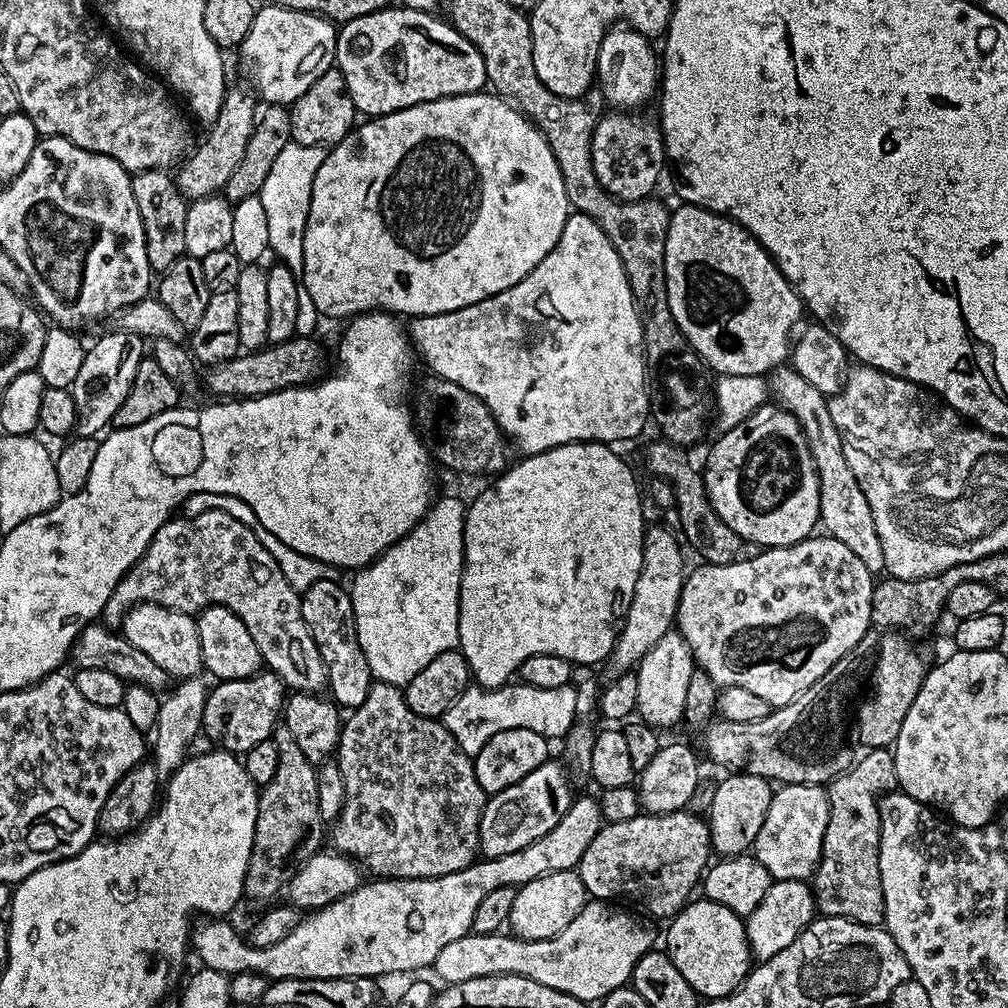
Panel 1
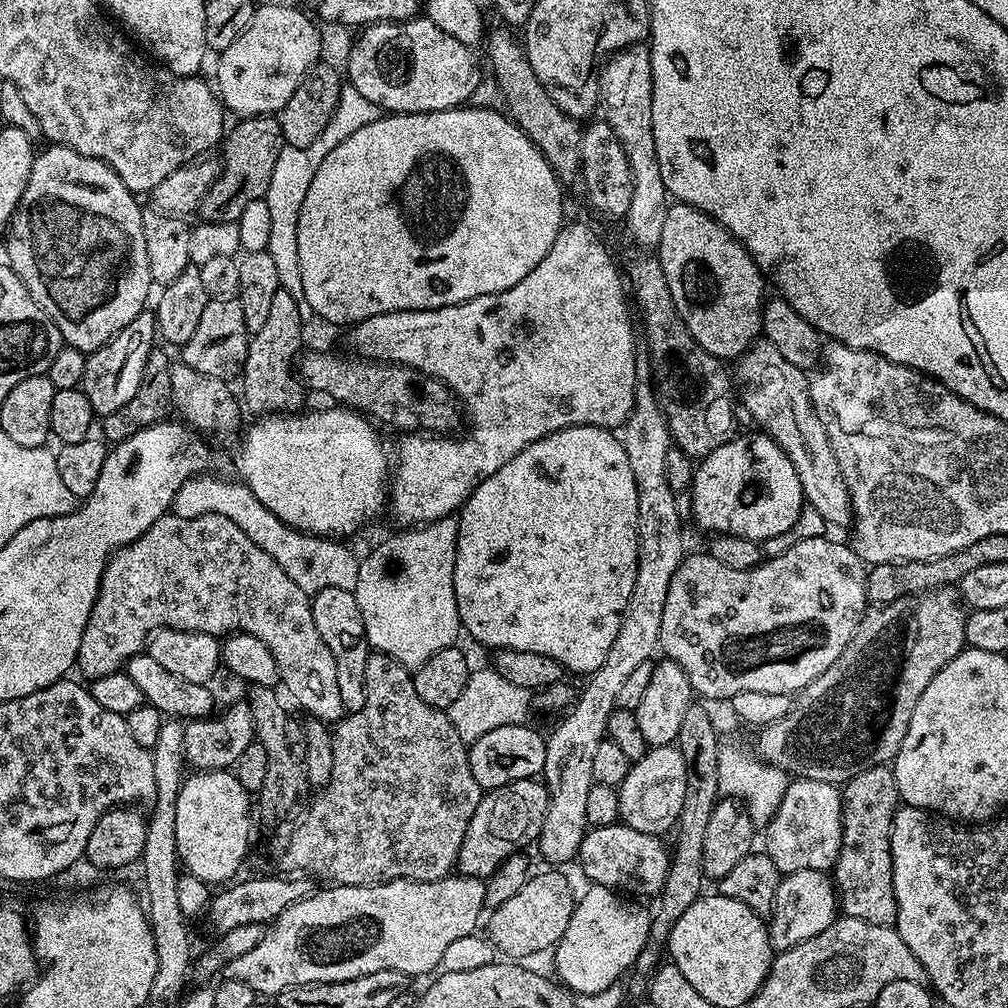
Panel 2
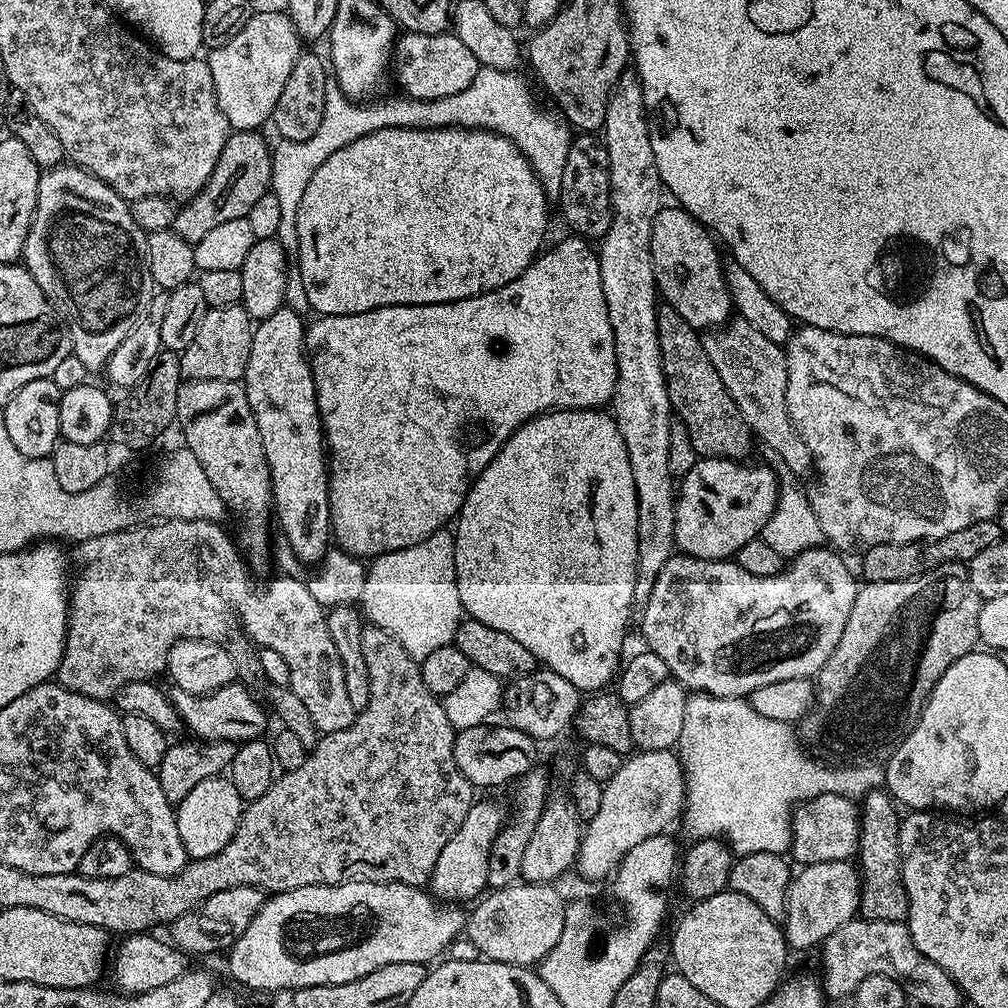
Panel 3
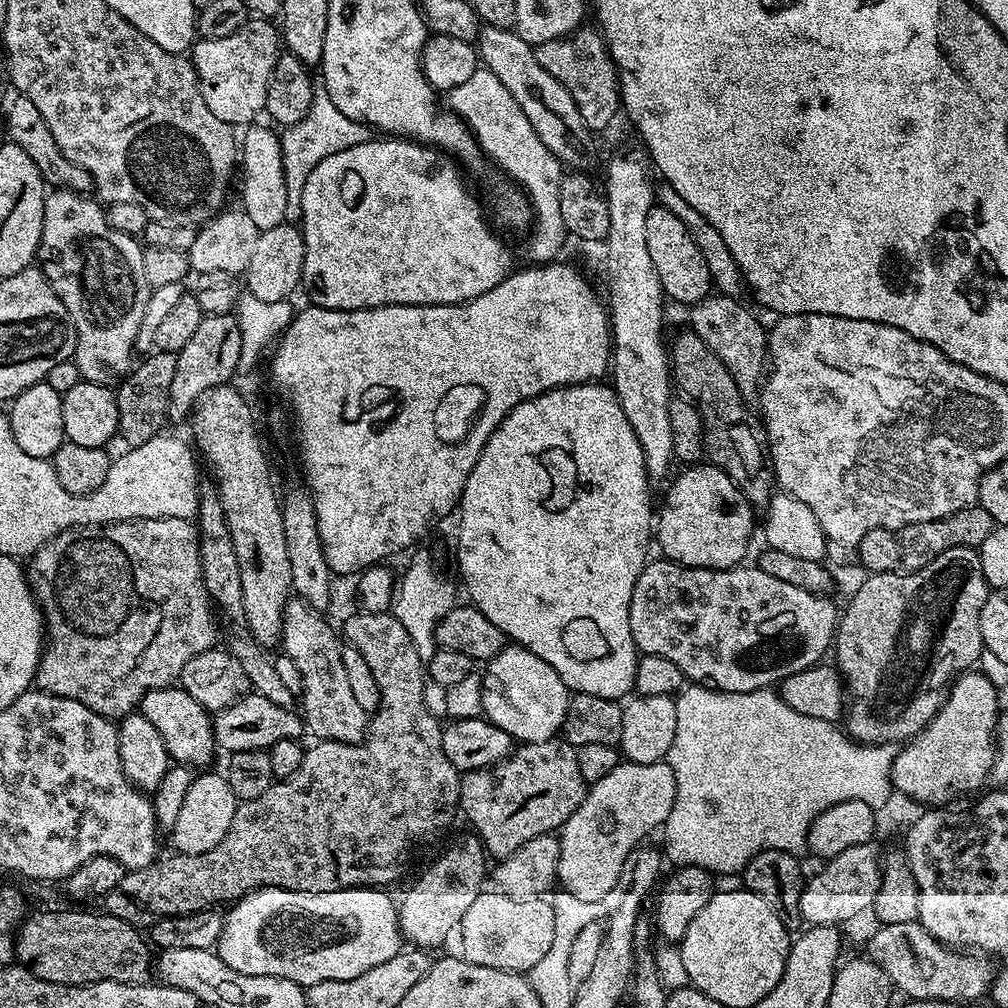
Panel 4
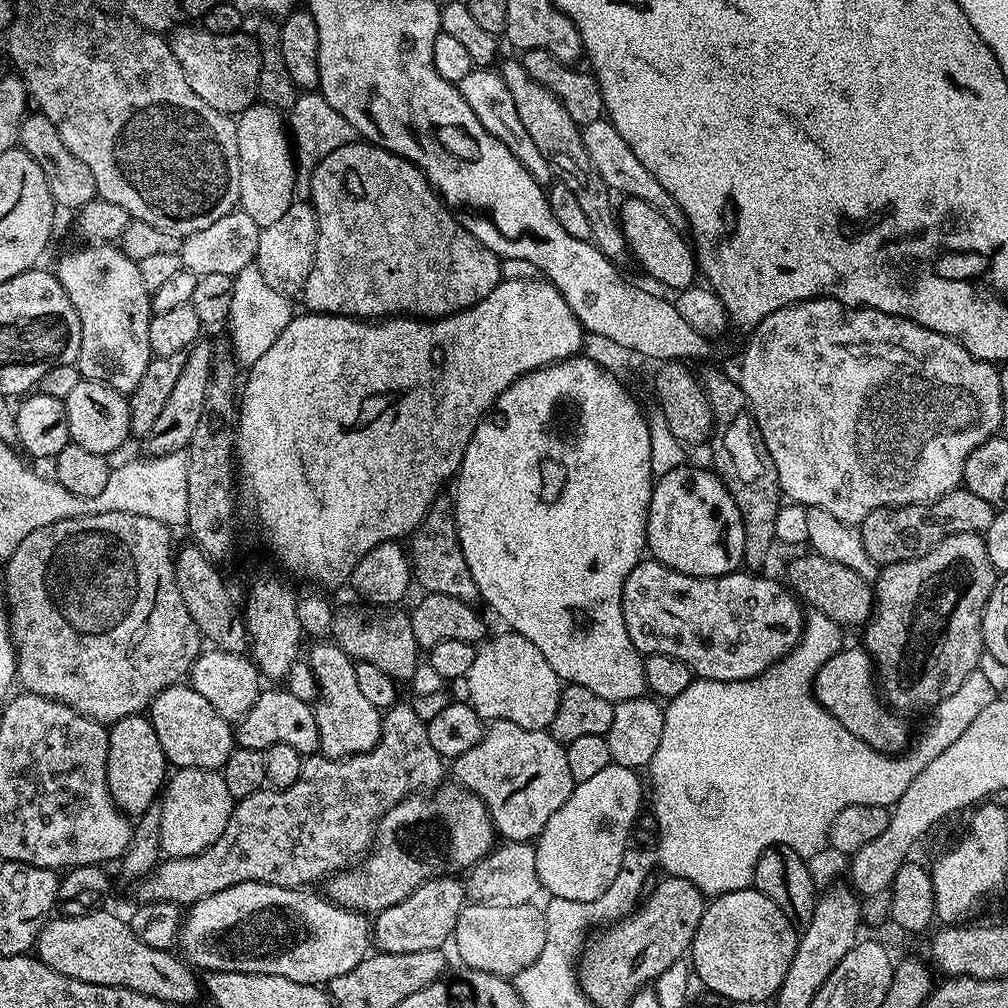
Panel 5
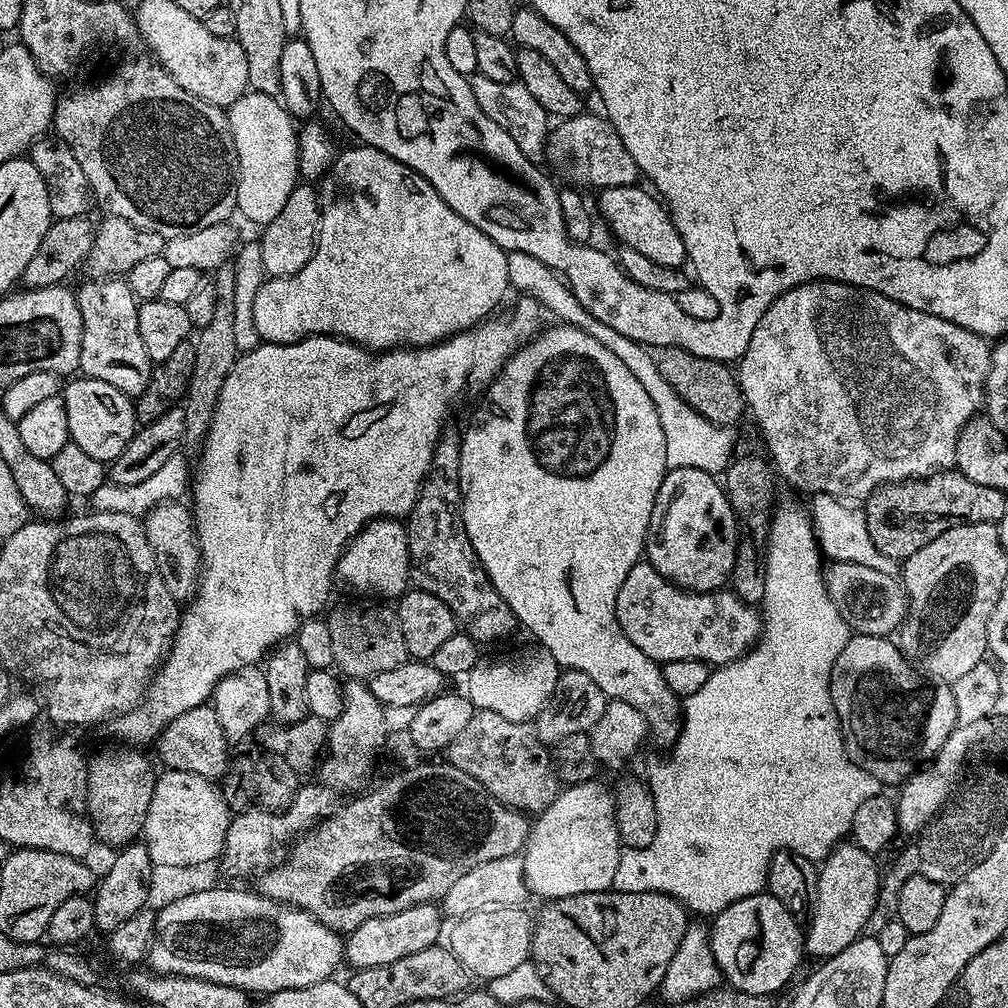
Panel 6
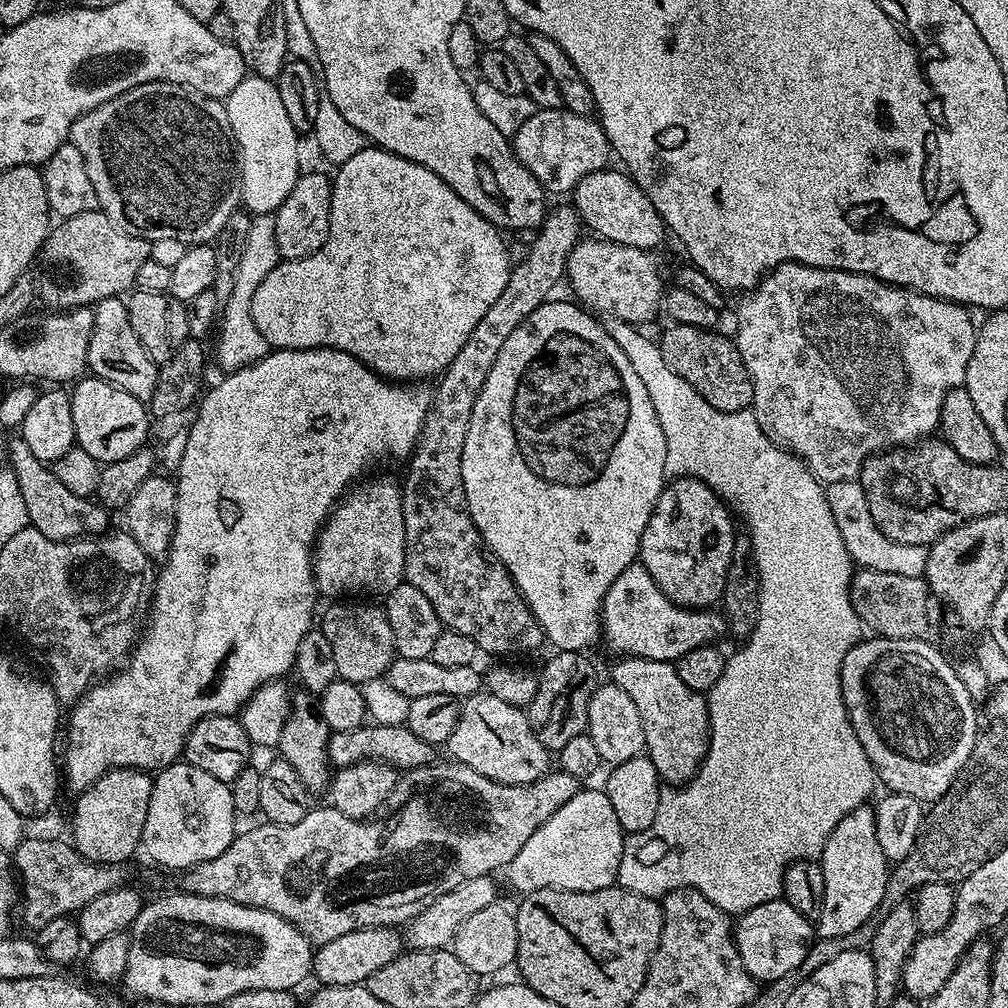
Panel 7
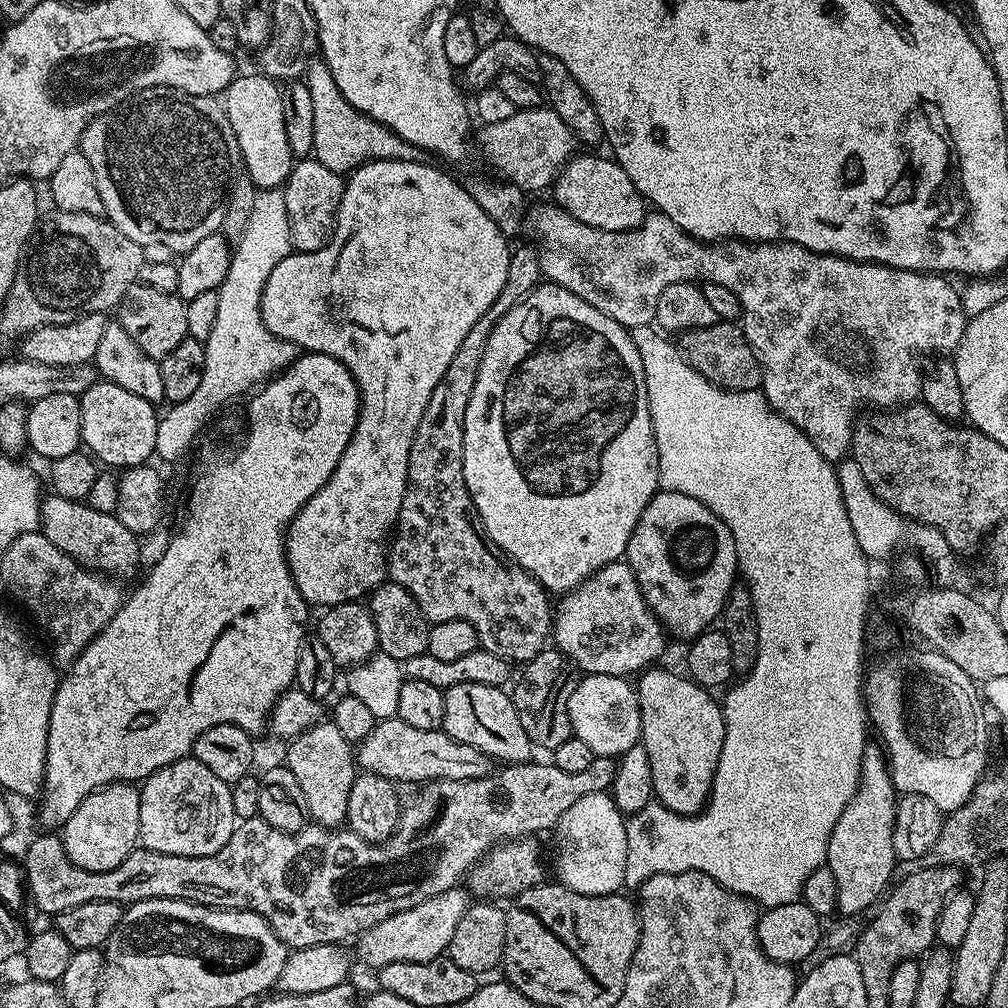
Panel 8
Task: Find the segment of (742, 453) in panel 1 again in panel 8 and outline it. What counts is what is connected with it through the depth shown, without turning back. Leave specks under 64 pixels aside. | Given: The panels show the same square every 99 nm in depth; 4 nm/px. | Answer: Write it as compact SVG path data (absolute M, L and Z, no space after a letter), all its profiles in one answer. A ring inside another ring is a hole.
M657 491L656 497L648 503L646 510L642 510L642 518L638 518L638 526L634 526L634 534L630 534L630 542L628 543L628 551L626 553L626 562L634 570L634 574L638 578L638 586L642 590L642 594L646 598L646 602L650 606L652 613L660 619L664 625L665 633L677 636L683 642L691 642L702 633L709 631L719 621L720 612L724 609L726 598L730 594L730 590L738 580L738 561L736 559L736 547L734 546L734 538L730 534L730 530L719 520L716 515L711 512L702 502L698 502L698 498L690 498L681 492Z

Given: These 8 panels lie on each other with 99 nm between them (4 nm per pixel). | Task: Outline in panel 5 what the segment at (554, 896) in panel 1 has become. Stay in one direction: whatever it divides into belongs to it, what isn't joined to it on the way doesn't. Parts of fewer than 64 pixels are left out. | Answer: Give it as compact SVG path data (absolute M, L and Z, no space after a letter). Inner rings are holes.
M465 903L458 914L454 945L465 969L485 972L491 976L514 978L546 946L546 922L544 913L535 903L522 906L490 906L489 904Z

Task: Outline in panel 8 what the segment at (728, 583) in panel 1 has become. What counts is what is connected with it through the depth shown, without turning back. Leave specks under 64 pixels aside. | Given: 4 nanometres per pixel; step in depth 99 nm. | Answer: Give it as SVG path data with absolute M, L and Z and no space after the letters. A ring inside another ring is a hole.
M623 559L602 566L559 600L552 617L551 639L581 673L628 678L631 672L639 674L655 665L663 654L664 625L650 610L634 570Z

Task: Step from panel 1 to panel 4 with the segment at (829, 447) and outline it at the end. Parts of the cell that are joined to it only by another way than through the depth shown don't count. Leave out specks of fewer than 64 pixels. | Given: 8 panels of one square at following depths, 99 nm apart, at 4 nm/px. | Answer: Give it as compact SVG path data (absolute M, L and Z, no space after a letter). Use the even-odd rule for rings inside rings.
M709 294L687 309L687 327L698 334L698 338L702 338L702 342L718 354L718 358L722 358L741 394L752 398L759 393L766 376L766 365L769 363L768 332L756 321L755 314L740 303L744 302L734 296Z

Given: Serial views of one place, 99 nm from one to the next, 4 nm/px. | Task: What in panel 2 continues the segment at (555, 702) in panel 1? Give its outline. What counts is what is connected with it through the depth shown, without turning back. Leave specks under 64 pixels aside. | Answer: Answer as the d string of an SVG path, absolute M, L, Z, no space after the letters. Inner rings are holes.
M488 666L480 670L473 669L467 678L466 687L458 694L458 699L446 709L451 724L458 730L459 737L471 744L490 730L498 726L523 724L532 711L532 692L507 681L495 668Z

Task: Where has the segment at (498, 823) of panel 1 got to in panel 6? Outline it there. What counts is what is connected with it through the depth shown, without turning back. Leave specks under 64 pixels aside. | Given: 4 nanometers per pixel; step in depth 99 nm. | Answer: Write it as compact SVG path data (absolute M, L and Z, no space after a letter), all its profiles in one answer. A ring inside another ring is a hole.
M435 903L410 906L410 910L398 910L398 914L386 914L378 918L370 918L370 922L362 922L352 932L347 933L342 944L342 956L352 963L353 969L370 966L386 966L390 962L398 962L398 958L406 958L406 954L418 954L418 950L426 950L441 939L440 920L442 912Z

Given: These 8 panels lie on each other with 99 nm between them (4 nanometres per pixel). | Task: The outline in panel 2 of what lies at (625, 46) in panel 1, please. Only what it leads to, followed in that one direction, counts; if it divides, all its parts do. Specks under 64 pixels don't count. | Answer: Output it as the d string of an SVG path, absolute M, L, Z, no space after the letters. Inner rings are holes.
M647 43L631 44L630 47L624 48L621 52L615 52L604 61L600 69L598 108L602 113L602 118L614 130L614 134L618 134L618 142L622 142L622 150L626 150L626 158L630 162L632 197L626 225L628 224L629 238L640 247L637 248L640 250L652 250L659 245L662 238L662 225L666 222L670 203L668 191L662 182L662 170L658 166L654 146L653 94L654 74Z

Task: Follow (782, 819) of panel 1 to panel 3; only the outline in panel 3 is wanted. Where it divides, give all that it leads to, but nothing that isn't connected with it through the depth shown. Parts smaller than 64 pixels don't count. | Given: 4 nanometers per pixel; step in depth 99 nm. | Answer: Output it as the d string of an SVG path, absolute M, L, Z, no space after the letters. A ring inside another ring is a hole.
M824 793L806 800L793 811L790 856L797 860L797 865L852 860L859 847L860 808L855 799Z

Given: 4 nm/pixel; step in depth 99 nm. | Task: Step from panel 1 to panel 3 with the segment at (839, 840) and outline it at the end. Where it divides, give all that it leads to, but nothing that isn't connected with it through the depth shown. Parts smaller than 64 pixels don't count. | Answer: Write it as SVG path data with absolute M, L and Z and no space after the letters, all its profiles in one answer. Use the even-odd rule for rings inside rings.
M875 790L863 797L860 808L860 847L858 871L860 873L859 915L865 920L904 922L908 918L906 886L902 882L900 865L901 813L887 791Z

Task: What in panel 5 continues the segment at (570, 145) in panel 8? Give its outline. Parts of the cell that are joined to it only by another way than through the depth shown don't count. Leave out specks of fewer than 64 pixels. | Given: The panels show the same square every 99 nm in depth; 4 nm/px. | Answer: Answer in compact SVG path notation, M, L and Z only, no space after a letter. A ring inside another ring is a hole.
M607 118L595 120L583 125L582 131L584 145L590 154L590 162L594 162L598 174L602 174L602 178L613 193L625 192L623 194L625 197L650 202L650 206L654 206L654 210L661 212L679 232L687 233L689 231L690 225L682 206L678 206L678 202L674 202L670 190L666 190L666 186L662 186L662 182L658 182L658 178L654 178L654 174L650 174L650 170L646 170L646 166L642 166L638 154L634 154L634 150L630 150L630 146L626 146L626 138L622 138L622 134L618 134L618 130L612 125L611 120Z

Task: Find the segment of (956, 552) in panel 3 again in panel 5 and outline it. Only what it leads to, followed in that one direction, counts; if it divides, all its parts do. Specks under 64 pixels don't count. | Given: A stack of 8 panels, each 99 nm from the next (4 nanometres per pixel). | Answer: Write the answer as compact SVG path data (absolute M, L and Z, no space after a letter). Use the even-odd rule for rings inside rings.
M961 486L956 489L960 502L948 505L947 496L932 504L917 504L910 507L879 508L871 512L858 526L862 544L870 558L880 566L897 564L921 557L933 549L940 541L954 534L987 533L994 522L997 509L990 502L982 502L982 498L973 496L968 489Z

